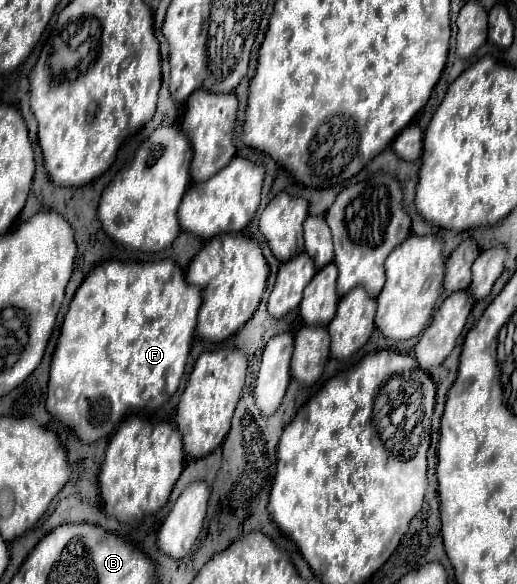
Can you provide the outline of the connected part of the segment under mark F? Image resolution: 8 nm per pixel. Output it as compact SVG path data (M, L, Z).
M172 259L158 263L100 263L78 287L64 317L50 365L46 411L68 425L82 443L110 437L132 409L162 407L178 389L190 353L202 291L188 285Z

